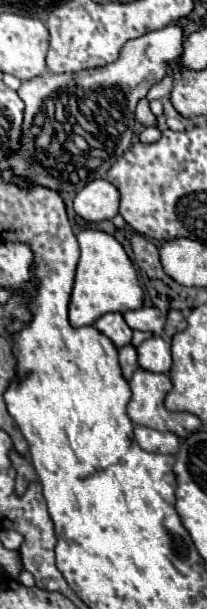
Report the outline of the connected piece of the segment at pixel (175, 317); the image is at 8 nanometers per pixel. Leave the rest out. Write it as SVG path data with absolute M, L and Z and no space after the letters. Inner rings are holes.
M169 311L169 315L167 315L167 325L165 325L165 333L167 333L169 337L173 337L173 335L181 333L185 327L187 327L185 315L183 315L181 311Z

